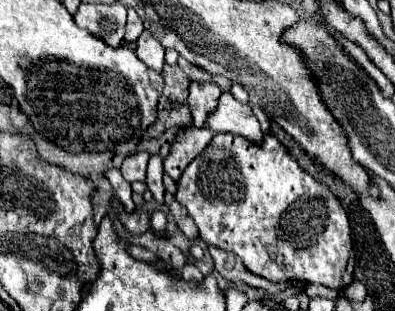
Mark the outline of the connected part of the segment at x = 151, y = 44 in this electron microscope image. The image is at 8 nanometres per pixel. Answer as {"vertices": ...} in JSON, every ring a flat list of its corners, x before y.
{"vertices":[[144,30,136,42,136,56,152,70,162,72,164,66,164,48,162,44,148,32]]}

